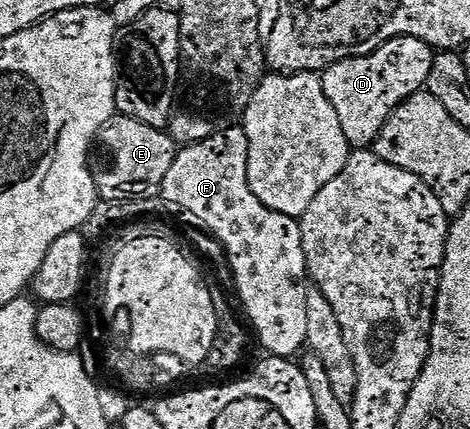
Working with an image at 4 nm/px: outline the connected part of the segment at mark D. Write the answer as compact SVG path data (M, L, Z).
M401 36L380 46L370 56L341 60L321 73L322 89L328 102L332 102L332 110L336 110L336 118L340 118L340 130L344 130L344 138L348 138L351 149L366 150L373 146L390 115L410 96L425 89L435 55L435 49L420 38Z

